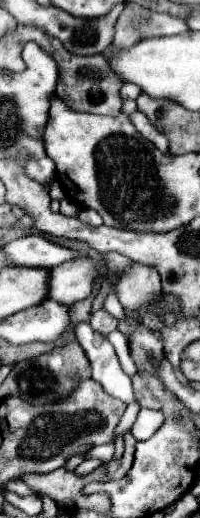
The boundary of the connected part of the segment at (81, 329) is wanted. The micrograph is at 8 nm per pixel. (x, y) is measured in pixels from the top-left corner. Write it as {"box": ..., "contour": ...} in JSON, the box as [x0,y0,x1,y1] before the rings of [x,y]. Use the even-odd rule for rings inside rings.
{"box":[75,324,137,404],"contour":[[[77,324],[75,334],[91,362],[91,370],[93,370],[91,378],[103,384],[105,392],[119,398],[121,402],[125,404],[137,402],[131,388],[131,378],[121,370],[111,342],[103,334],[95,332],[91,324]]]}

